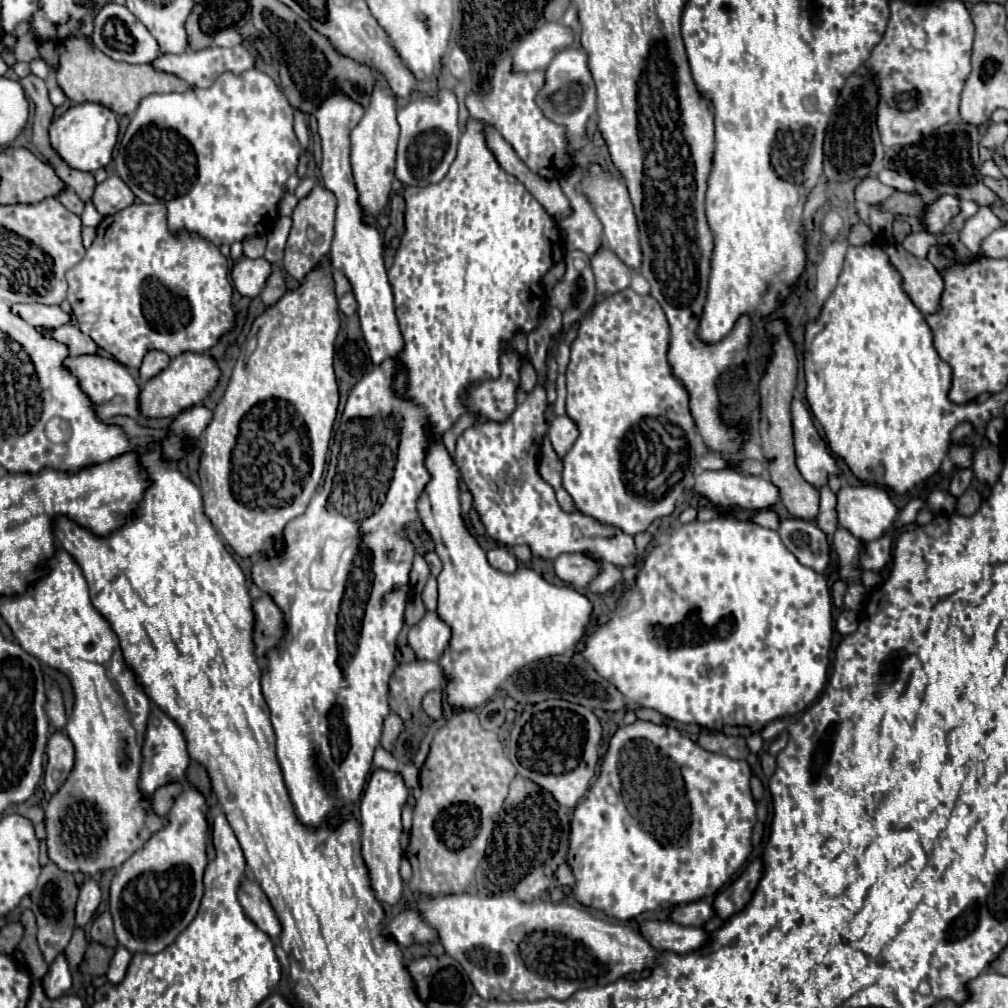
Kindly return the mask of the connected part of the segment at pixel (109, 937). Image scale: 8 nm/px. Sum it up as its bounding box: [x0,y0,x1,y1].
[89,912,117,948]

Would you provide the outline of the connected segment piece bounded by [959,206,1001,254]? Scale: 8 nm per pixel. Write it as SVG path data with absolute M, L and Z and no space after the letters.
M979 206L977 214L971 216L971 218L965 222L965 226L963 226L961 234L959 234L959 240L961 240L973 254L977 254L979 248L981 248L981 242L985 240L985 236L987 236L989 232L993 232L995 228L999 228L999 226L1001 226L1001 220L999 220L987 206Z

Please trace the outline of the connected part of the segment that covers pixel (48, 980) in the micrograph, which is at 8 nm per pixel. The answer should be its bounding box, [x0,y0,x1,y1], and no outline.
[43,954,71,998]

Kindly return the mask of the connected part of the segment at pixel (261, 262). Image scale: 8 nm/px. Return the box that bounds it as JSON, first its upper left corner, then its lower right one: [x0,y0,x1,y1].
[231,256,271,298]

